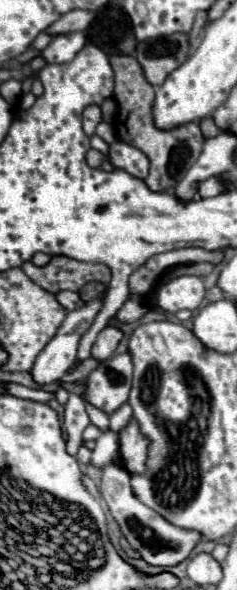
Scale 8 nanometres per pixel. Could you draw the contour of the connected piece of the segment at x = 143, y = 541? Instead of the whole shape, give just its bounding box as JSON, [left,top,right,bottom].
[101,464,201,568]

